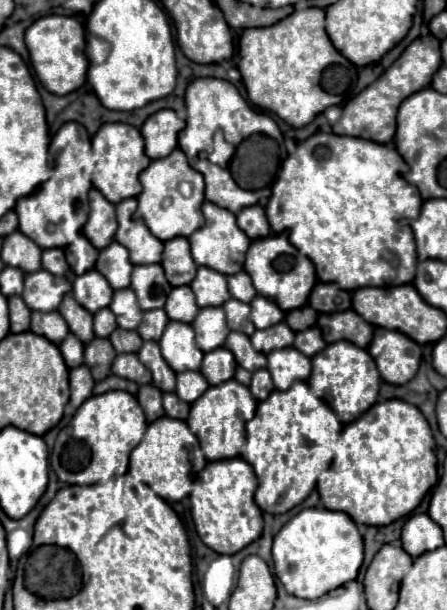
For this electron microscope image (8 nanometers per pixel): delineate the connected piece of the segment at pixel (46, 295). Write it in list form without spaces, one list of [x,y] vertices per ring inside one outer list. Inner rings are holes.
[[[37,270],[25,276],[23,300],[29,306],[29,310],[39,310],[39,312],[57,310],[57,306],[61,304],[61,298],[67,292],[71,292],[69,278],[57,278],[47,270]]]

